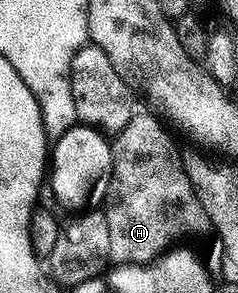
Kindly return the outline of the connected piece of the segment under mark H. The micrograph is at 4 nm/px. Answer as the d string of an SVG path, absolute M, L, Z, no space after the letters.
M134 112L131 120L127 120L127 128L120 130L111 142L113 168L108 179L109 203L103 206L103 213L107 220L107 232L111 232L109 257L117 264L134 266L152 264L170 247L180 243L177 242L180 238L185 238L188 234L201 234L205 229L208 231L211 226L207 212L203 210L203 205L197 199L191 180L185 171L182 152L177 151L172 136L165 131L166 123L156 113L153 114Z

